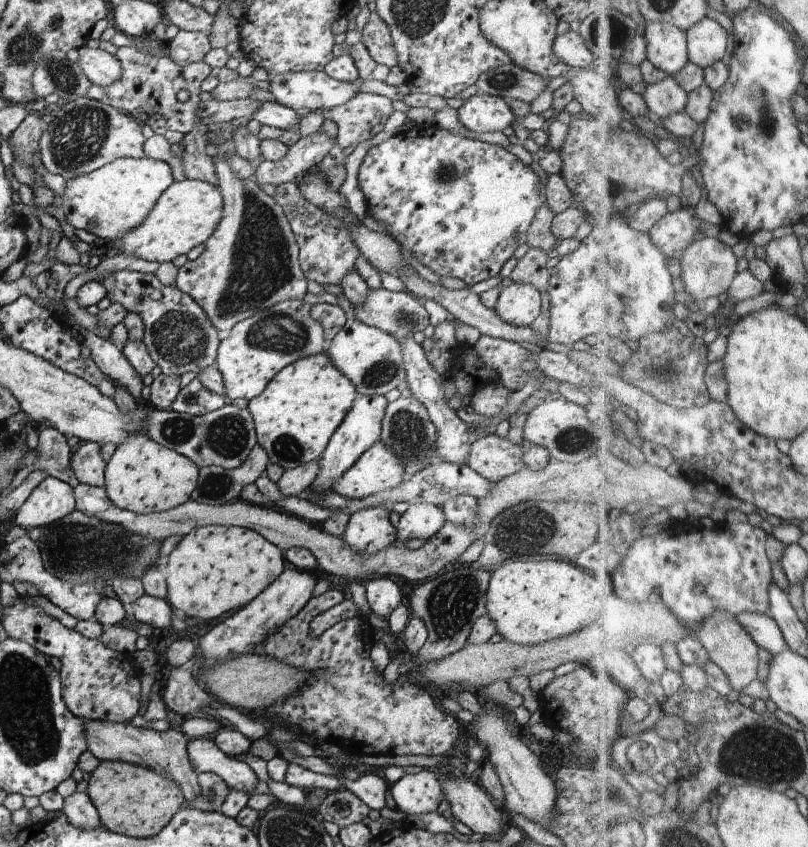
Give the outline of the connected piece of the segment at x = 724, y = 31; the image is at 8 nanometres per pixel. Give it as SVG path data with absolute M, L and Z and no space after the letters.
M706 18L689 31L691 60L706 69L715 66L730 50L730 30Z

